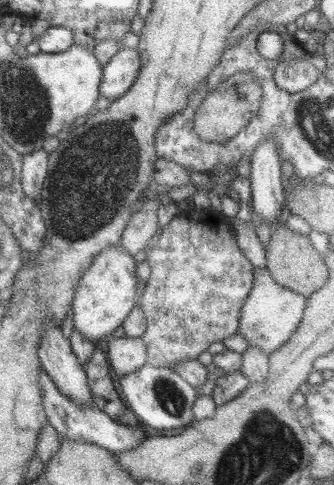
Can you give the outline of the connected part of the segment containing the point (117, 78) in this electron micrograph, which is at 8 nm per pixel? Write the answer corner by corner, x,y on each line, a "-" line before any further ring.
119,48
103,66
100,86
98,86
100,89
98,99
108,99
108,101
118,99
124,94
124,91
132,86
138,67
137,49

